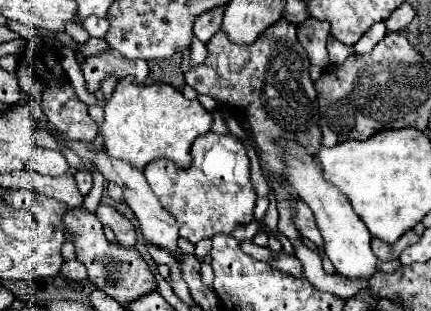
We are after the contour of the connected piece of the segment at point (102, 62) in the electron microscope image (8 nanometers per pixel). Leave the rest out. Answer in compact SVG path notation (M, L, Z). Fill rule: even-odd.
M107 50L101 54L89 56L81 66L81 70L89 92L95 92L107 76L117 76L117 78L133 76L139 84L143 84L149 74L149 66L145 60L129 60L117 50Z

